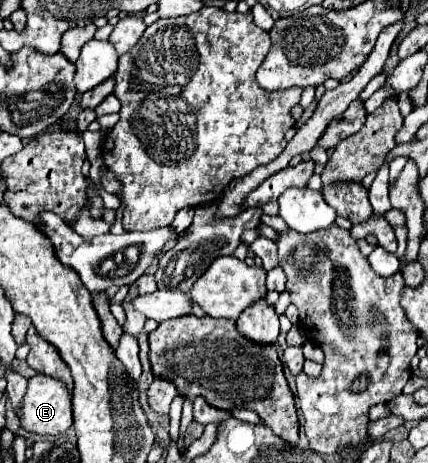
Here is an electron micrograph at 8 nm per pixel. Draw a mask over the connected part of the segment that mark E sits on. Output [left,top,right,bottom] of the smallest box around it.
[19,374,73,436]

